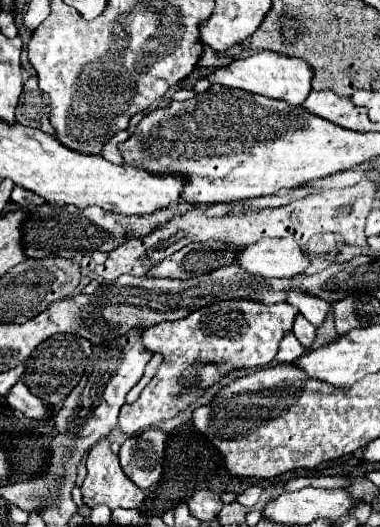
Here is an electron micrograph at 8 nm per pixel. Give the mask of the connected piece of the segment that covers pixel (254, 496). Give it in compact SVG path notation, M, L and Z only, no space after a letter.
M250 486L244 494L236 496L236 502L242 504L242 506L246 506L246 508L252 508L252 506L258 502L260 494L262 494L262 488L260 488L260 486Z

